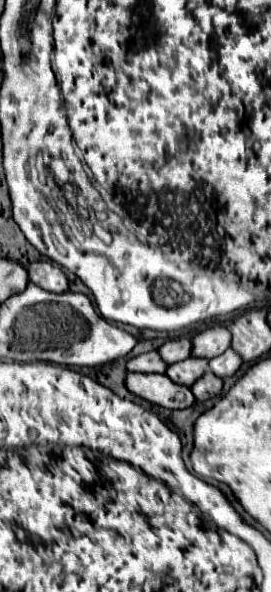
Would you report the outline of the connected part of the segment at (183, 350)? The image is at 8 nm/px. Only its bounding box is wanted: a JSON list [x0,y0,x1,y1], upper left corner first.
[158,338,190,364]

